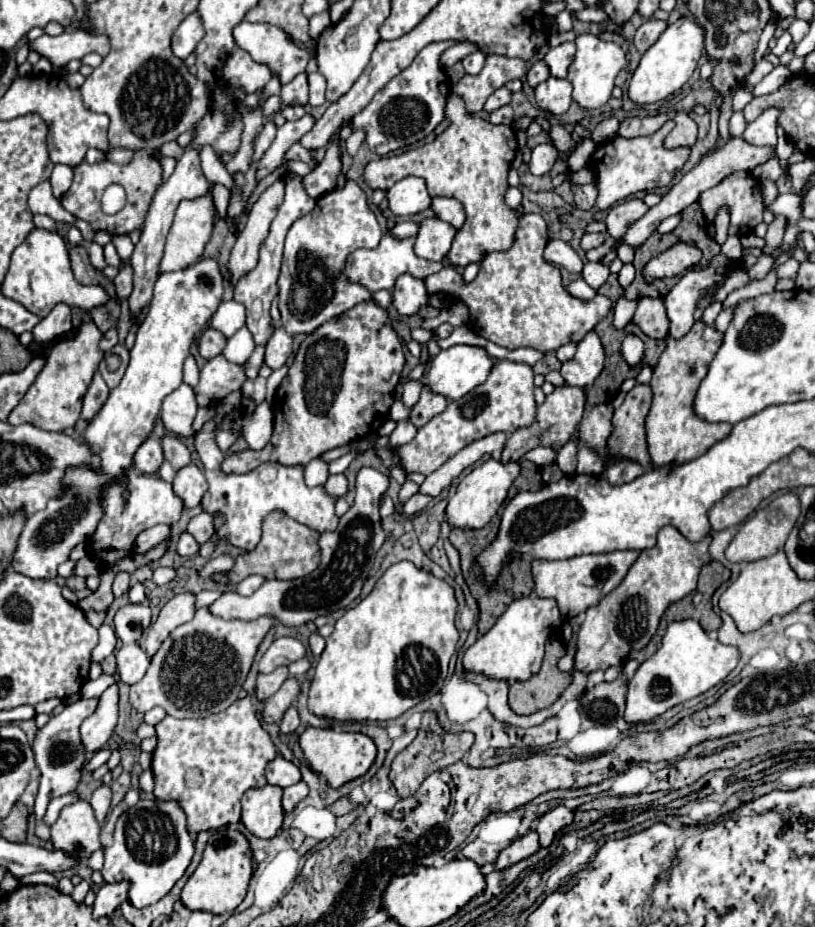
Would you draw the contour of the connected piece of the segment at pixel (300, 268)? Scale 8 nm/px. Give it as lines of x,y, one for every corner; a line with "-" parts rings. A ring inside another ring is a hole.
350,179
342,189
322,195
308,215
294,221
286,235
284,259
278,277
278,307
286,333
312,333
316,327
340,317
354,305
372,299
372,293
364,285
346,281
344,267
346,257
352,251
360,247
374,249
380,243
380,237
382,229
368,207
364,191

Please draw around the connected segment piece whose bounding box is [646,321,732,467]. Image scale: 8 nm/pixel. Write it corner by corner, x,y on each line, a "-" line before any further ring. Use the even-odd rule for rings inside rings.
696,321
684,337
674,339
666,335
664,341
666,347
658,359
658,365
650,381
654,397
646,417
646,441
652,467
666,467
670,463
676,465
688,463
706,453
716,441
724,439
732,429
730,423
708,423
696,417
692,409
698,385
706,377
708,365
722,343
722,333
718,333
714,327
704,325
702,321

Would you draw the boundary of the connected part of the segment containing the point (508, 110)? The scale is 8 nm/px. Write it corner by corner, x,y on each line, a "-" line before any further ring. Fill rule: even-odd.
504,105
504,107
500,107
500,109
496,109
496,111
492,111
490,113
490,123
494,123
494,125
510,125
514,121
514,115
512,115
512,107
510,105

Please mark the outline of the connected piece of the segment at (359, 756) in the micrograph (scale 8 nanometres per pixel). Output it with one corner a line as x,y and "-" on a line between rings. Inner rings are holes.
306,727
306,731
300,735
300,749
310,763
312,771
324,775
324,779
332,787
340,787
360,775
364,775
376,757
376,745
368,735
362,733
346,733
346,731
334,731
334,729
318,729
318,727

